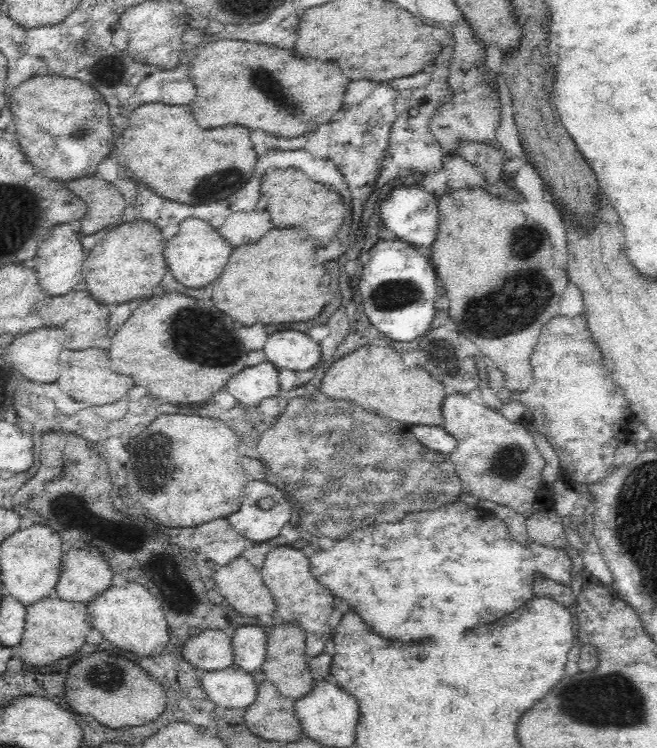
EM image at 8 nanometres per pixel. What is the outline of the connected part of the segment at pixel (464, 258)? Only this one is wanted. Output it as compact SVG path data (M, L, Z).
M464 186L464 188L450 188L446 190L439 198L438 209L439 224L437 227L436 239L431 245L431 257L430 261L435 265L436 273L438 274L437 284L442 294L447 296L449 300L448 314L452 318L452 322L456 325L456 330L461 336L466 336L468 340L474 343L478 347L478 353L482 357L488 357L492 363L496 365L496 368L503 373L504 387L510 391L526 390L532 380L534 380L533 370L531 367L532 352L536 348L538 336L540 336L542 327L555 316L558 316L558 302L562 298L562 293L566 289L569 282L566 273L558 266L554 260L553 251L549 242L549 234L546 230L539 226L532 218L526 216L522 211L522 205L519 200L510 200L507 197L501 197L493 195L488 192L486 188L481 186Z

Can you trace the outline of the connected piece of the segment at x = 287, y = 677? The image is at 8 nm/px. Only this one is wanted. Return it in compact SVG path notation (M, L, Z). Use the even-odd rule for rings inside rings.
M284 623L275 627L266 626L267 631L267 655L261 669L264 670L268 681L270 681L279 694L295 702L306 698L314 690L314 673L309 667L310 658L307 656L307 632L302 627Z

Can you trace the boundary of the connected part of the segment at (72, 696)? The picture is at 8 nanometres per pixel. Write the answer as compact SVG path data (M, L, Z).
M97 651L78 660L69 670L65 688L66 699L77 717L87 717L110 730L154 724L167 706L167 695L162 685L150 677L142 667L136 665L134 659L122 656L118 652Z

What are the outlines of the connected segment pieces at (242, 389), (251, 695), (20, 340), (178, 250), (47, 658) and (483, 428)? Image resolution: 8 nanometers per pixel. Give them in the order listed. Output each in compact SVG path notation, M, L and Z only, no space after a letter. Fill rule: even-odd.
M270 362L246 367L230 378L227 386L238 404L254 408L263 400L280 394L278 369Z
M236 664L230 665L224 670L207 672L200 681L208 698L216 705L226 709L247 711L258 698L258 687L254 677Z
M38 328L18 336L8 348L8 360L28 380L50 384L60 378L58 356L66 342L60 329Z
M188 218L183 221L178 234L166 242L165 246L165 261L172 268L176 281L188 288L196 289L216 280L222 274L222 270L232 254L232 246L226 242L224 237L214 227L208 226L204 220L198 220L198 218Z
M50 596L40 603L27 607L24 638L19 644L18 656L22 658L22 662L34 667L50 666L62 658L76 654L84 646L91 628L86 603L68 602Z
M454 393L451 395L446 395L442 402L441 406L442 411L442 420L443 420L443 429L453 436L456 439L457 445L456 448L449 454L451 461L453 462L456 474L460 477L461 485L464 490L464 493L470 496L474 496L478 498L481 504L485 504L487 506L490 505L504 505L514 509L517 513L520 513L522 516L528 518L532 516L535 512L540 510L547 510L551 508L551 496L550 487L544 481L542 481L542 469L546 464L542 455L538 452L536 445L534 445L534 440L532 436L528 434L528 430L526 430L525 425L518 425L518 423L513 423L510 420L506 419L501 413L495 411L494 409L490 409L485 404L480 405L477 402L471 400L466 397L466 395Z

